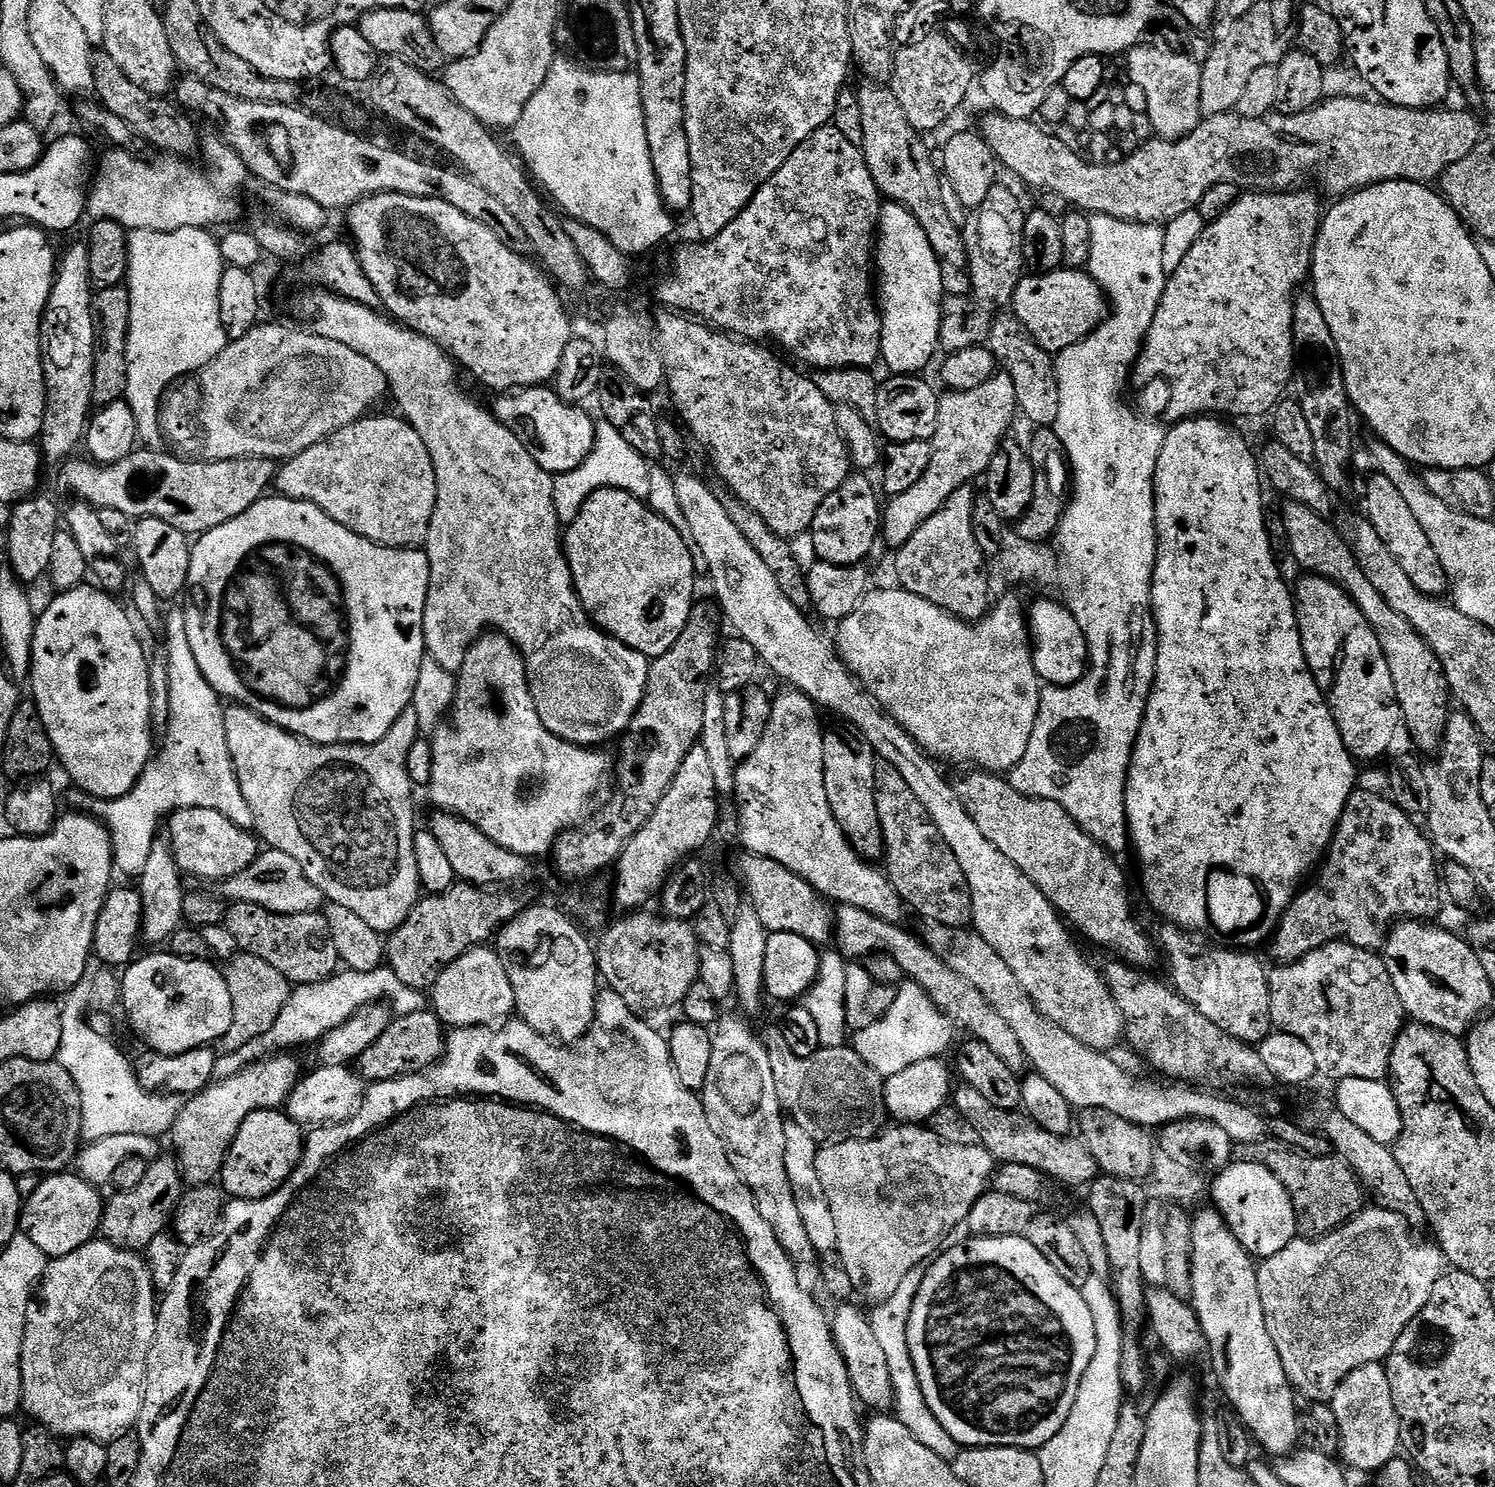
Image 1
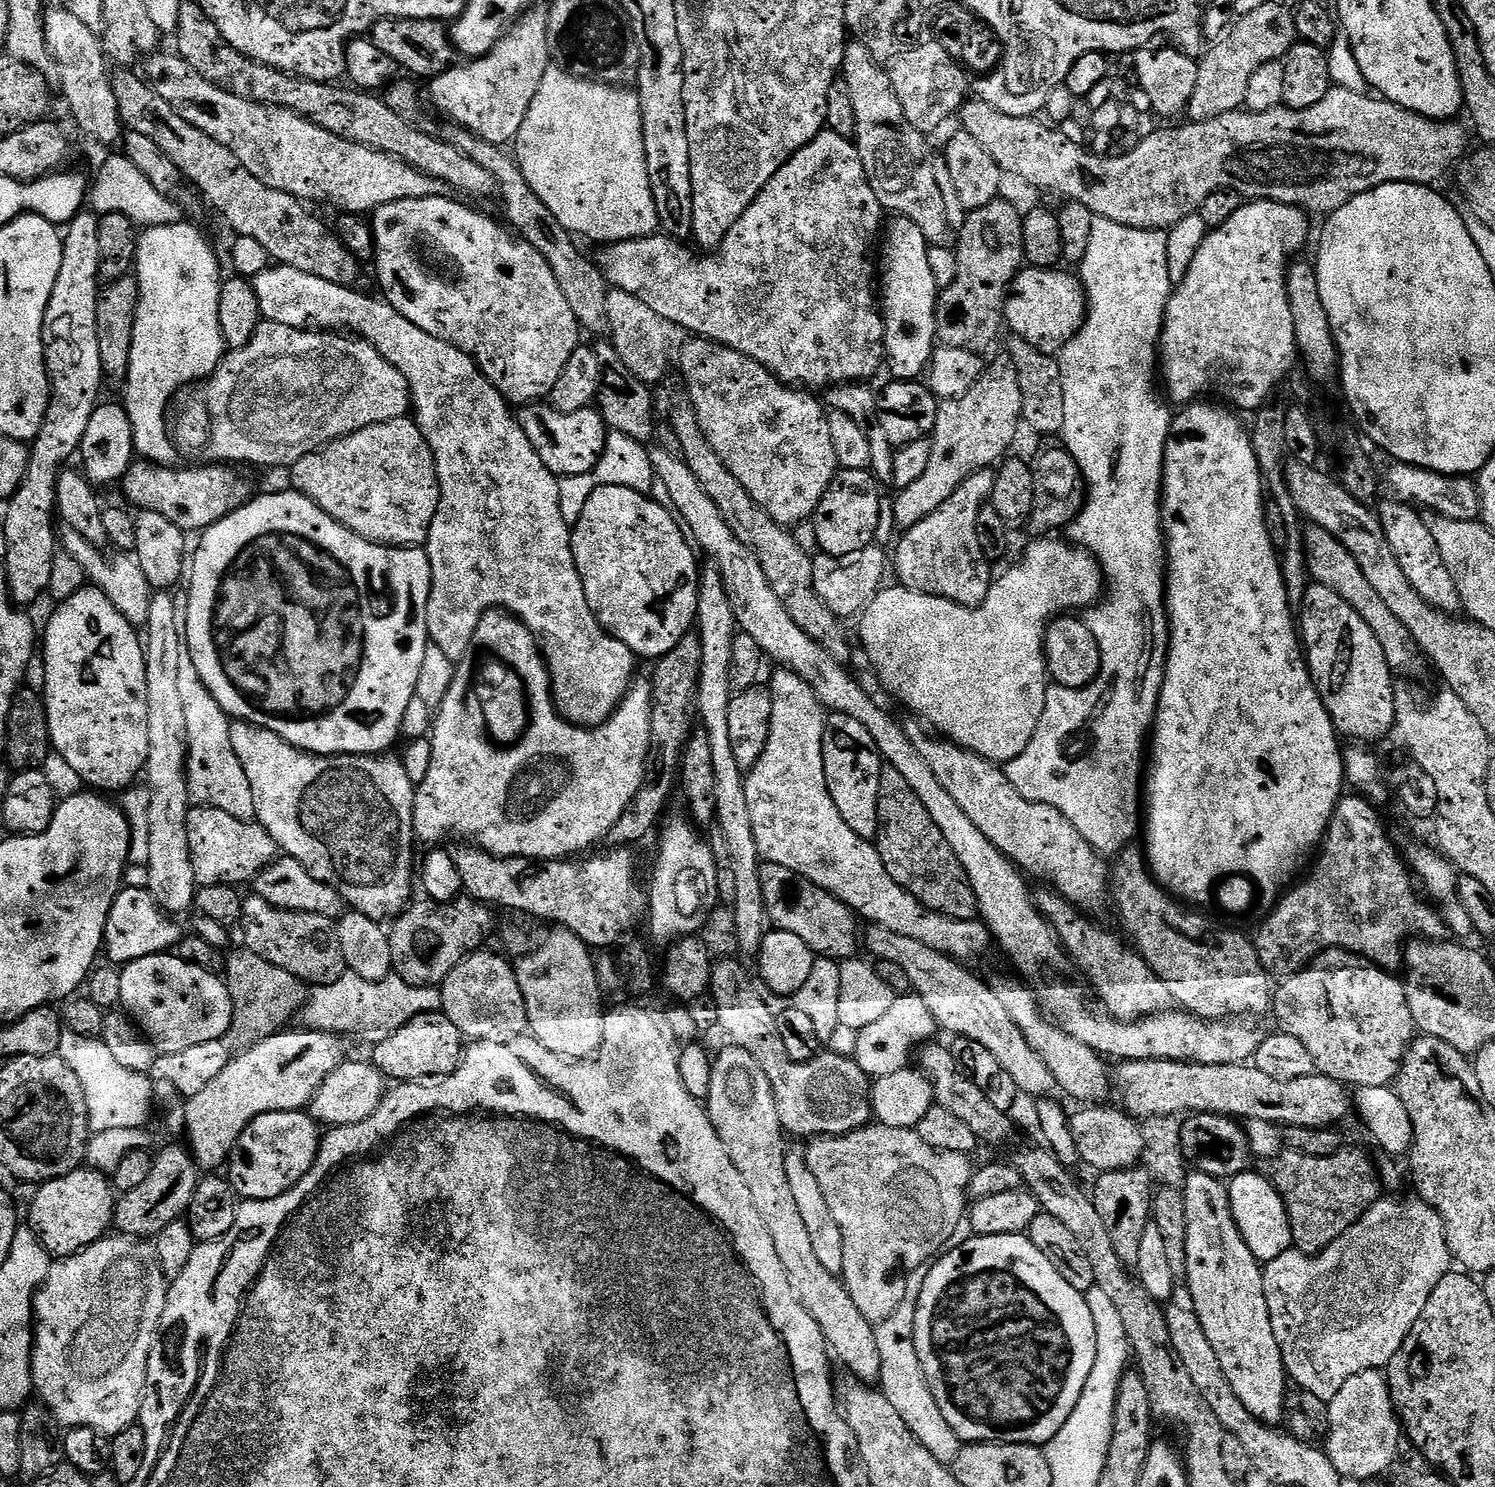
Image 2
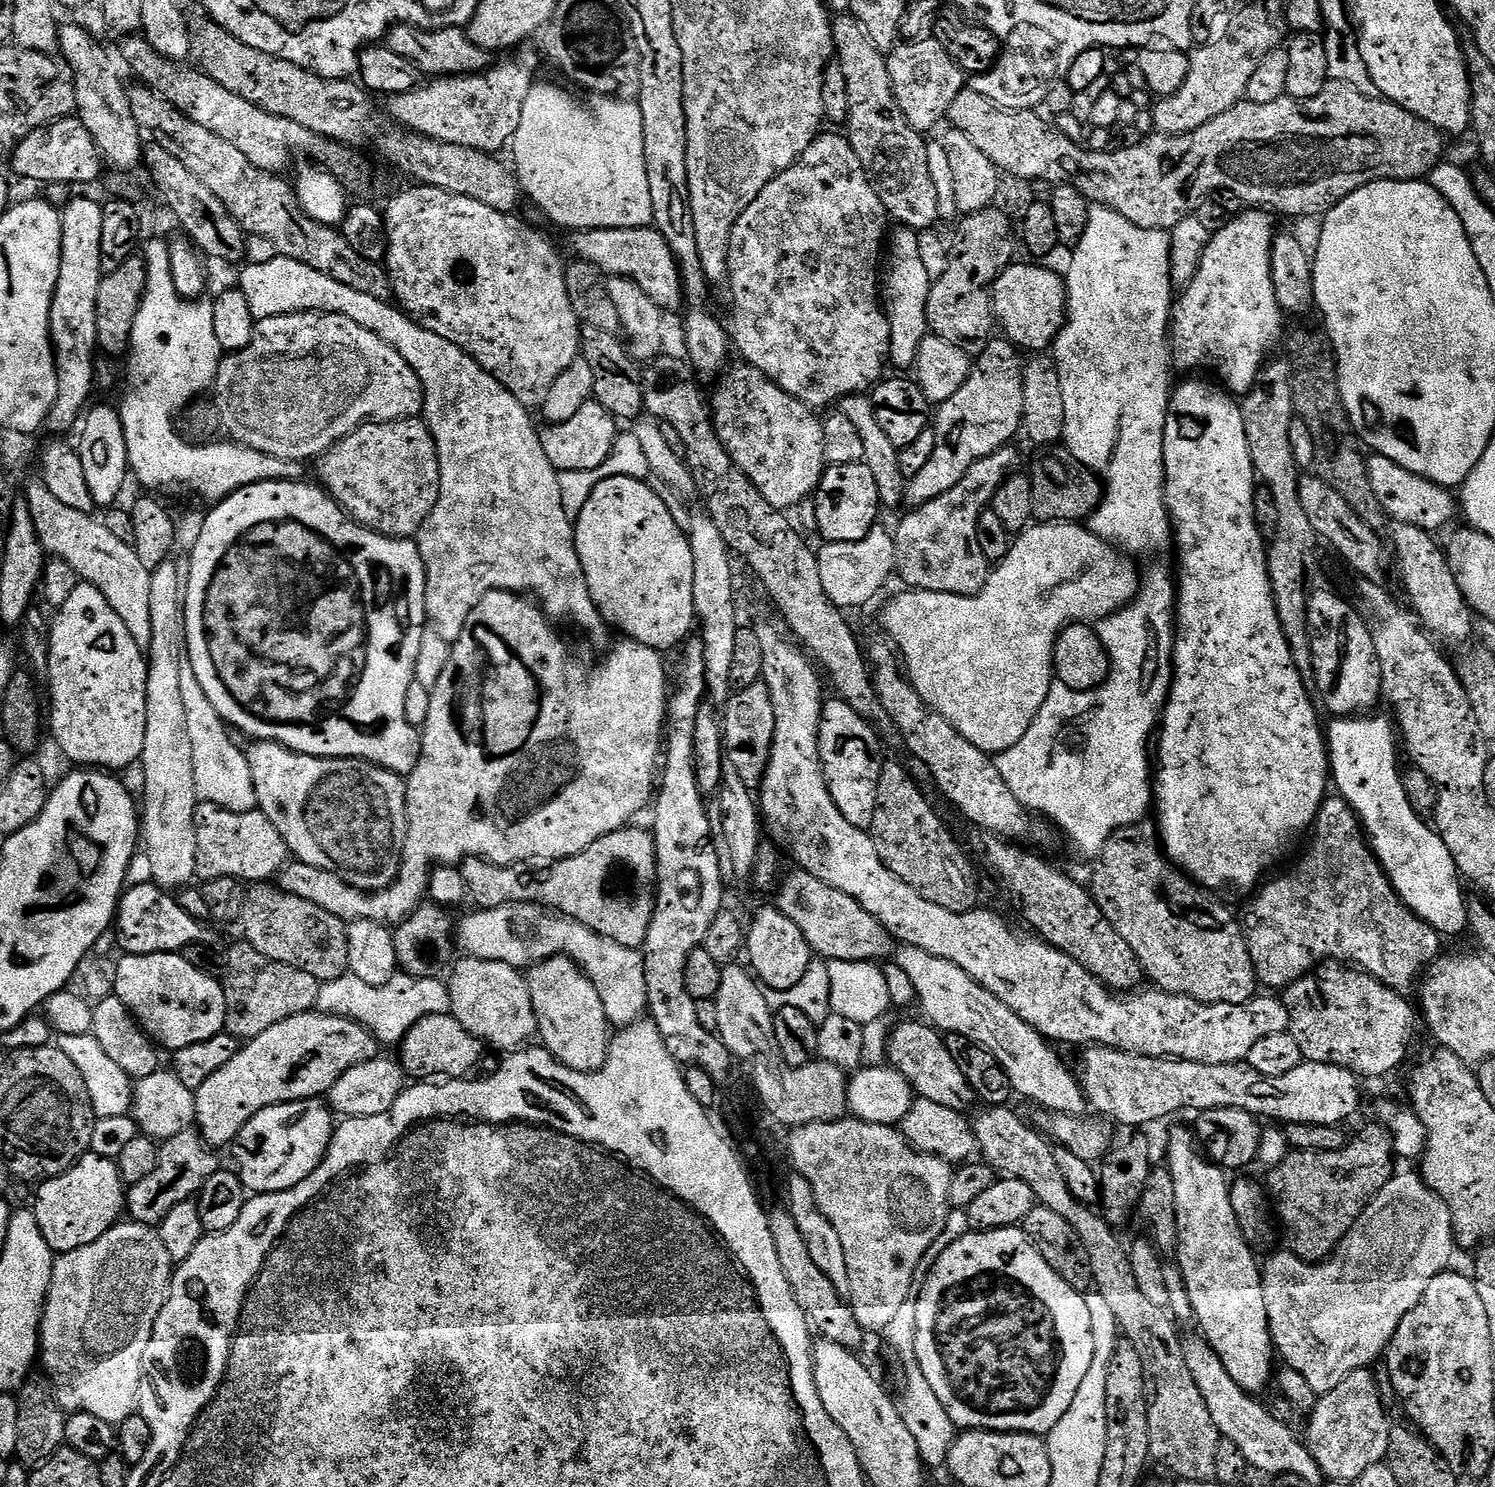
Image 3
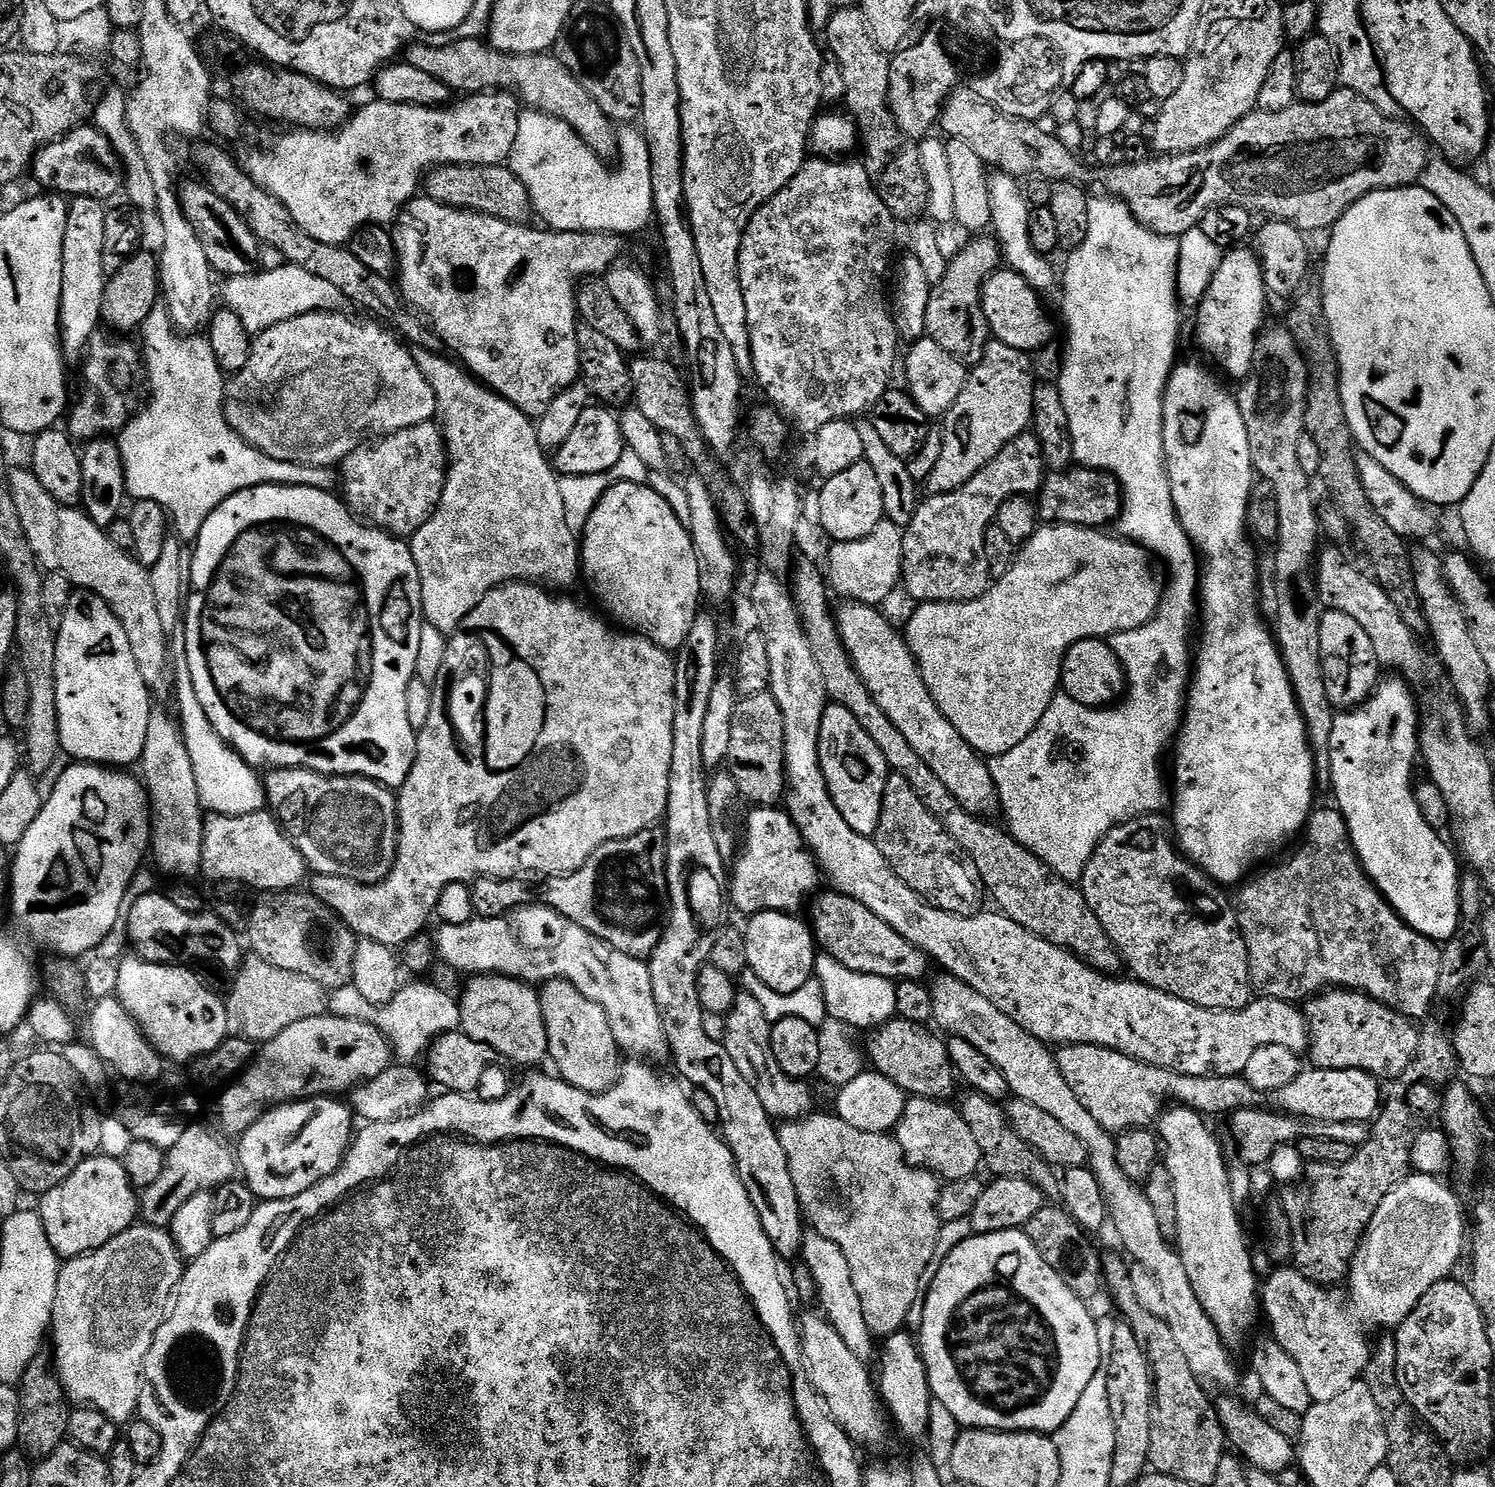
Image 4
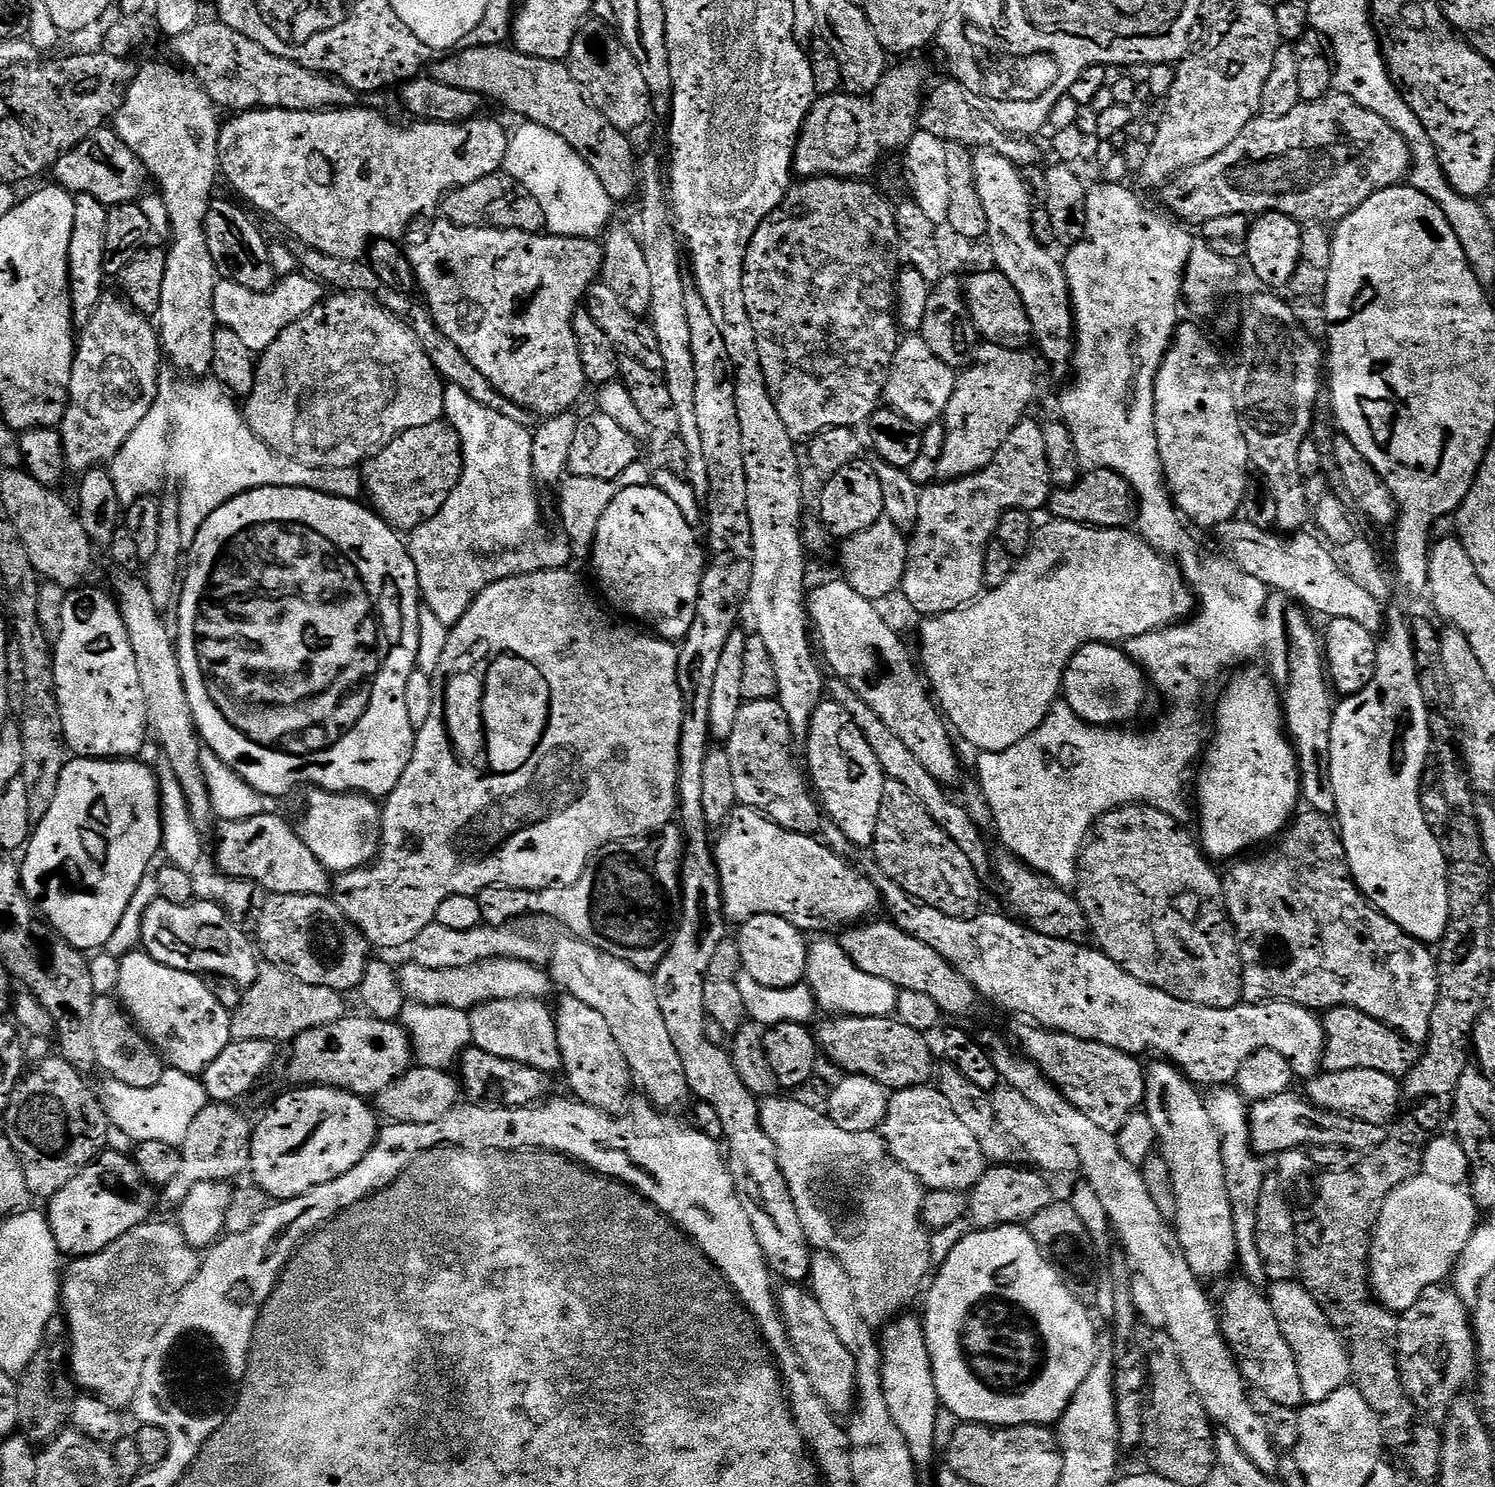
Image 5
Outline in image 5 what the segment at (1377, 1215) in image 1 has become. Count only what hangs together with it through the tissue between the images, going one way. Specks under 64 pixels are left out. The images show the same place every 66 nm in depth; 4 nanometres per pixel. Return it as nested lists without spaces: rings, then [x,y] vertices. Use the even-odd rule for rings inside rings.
[[[1418,1175],[1408,1180],[1398,1190],[1386,1198],[1386,1206],[1372,1233],[1372,1253],[1368,1255],[1368,1274],[1370,1287],[1375,1299],[1390,1312],[1402,1314],[1418,1302],[1418,1298],[1427,1288],[1445,1283],[1453,1275],[1456,1260],[1466,1250],[1466,1242],[1476,1233],[1478,1227],[1478,1209],[1472,1199],[1472,1193],[1464,1186],[1445,1186],[1438,1178]],[[1272,1284],[1270,1299],[1274,1318],[1278,1318],[1278,1326],[1286,1342],[1290,1342],[1290,1350],[1294,1350],[1305,1401],[1317,1404],[1330,1398],[1330,1394],[1349,1383],[1352,1375],[1352,1362],[1348,1359],[1348,1349],[1344,1341],[1340,1339],[1324,1311],[1318,1306],[1318,1302],[1314,1302],[1314,1298],[1305,1290],[1303,1284]]]

